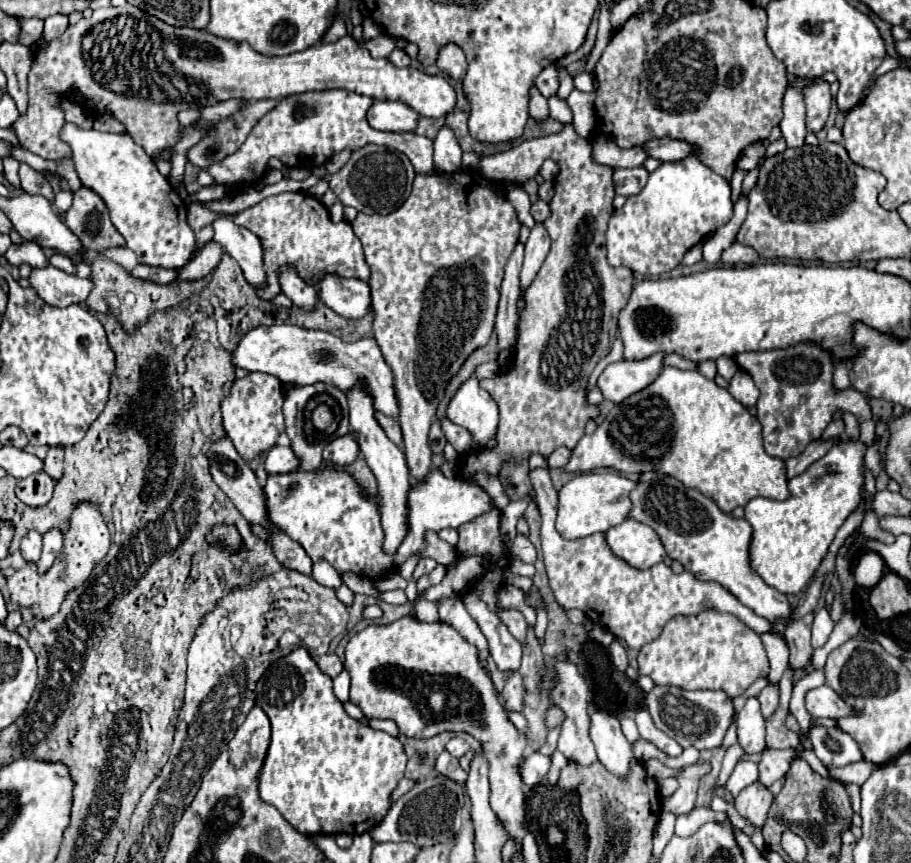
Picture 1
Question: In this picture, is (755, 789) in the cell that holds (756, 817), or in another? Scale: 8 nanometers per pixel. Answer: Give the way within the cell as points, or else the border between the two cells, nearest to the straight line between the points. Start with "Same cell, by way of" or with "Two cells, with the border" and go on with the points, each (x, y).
Same cell, by way of (752, 803)

